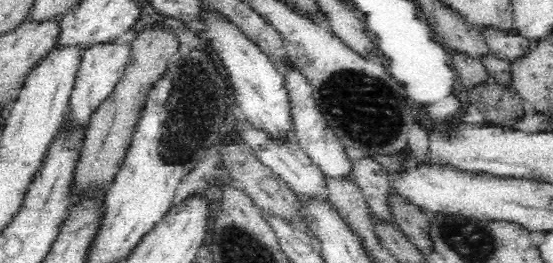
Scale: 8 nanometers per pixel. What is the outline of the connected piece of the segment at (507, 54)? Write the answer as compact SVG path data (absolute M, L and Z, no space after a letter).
M486 30L482 34L491 54L508 63L524 58L532 47L532 42L516 32L499 32L499 30Z

